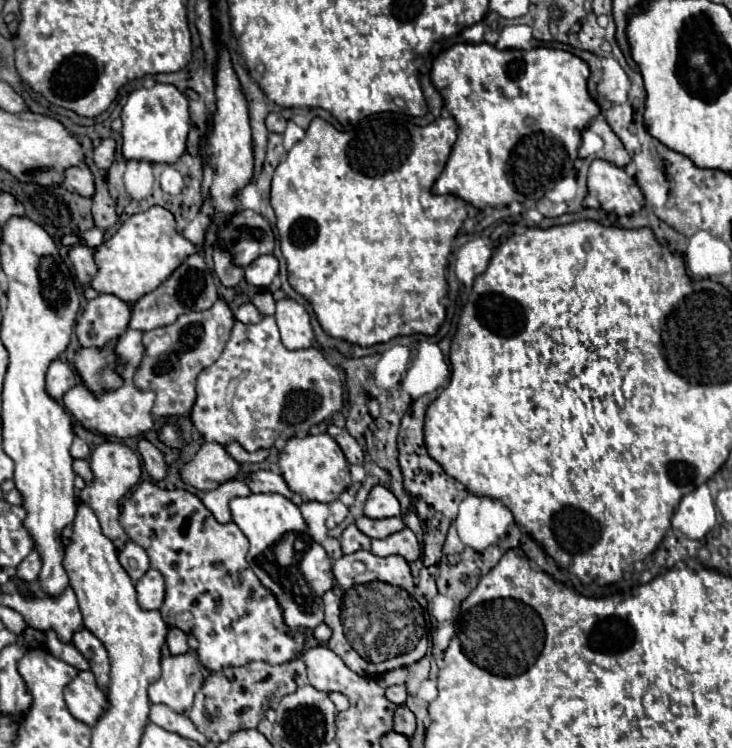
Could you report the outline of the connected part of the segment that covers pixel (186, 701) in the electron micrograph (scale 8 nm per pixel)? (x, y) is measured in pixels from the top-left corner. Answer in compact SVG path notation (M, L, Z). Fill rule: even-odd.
M191 654L167 656L161 660L161 666L161 678L149 686L149 700L167 704L177 714L185 714L193 706L193 696L203 686L201 666Z

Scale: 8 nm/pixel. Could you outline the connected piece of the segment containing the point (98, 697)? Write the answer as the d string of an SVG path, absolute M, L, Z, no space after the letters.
M83 670L65 686L65 702L77 720L93 726L107 708L107 694L99 690L95 676Z

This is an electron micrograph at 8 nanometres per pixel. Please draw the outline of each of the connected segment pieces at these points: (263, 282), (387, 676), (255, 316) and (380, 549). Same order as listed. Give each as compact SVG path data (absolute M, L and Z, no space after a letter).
M259 256L243 272L245 272L245 280L249 286L265 288L277 276L277 270L279 270L279 262L275 256Z
M399 666L399 668L393 668L393 670L385 672L385 674L381 674L381 676L377 678L377 684L379 684L379 686L383 686L383 688L393 686L393 684L405 684L407 674L409 674L409 668Z
M247 302L247 304L241 304L241 306L235 310L235 318L237 318L239 322L243 322L243 324L255 324L255 322L259 322L263 316L257 312L257 308L255 308L251 302Z
M403 528L387 538L381 540L373 540L371 552L375 556L391 556L391 554L399 554L403 556L407 562L415 562L421 554L421 546L415 538L415 534L409 528Z

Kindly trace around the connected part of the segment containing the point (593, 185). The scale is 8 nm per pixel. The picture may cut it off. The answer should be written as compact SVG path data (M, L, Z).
M595 160L589 166L587 176L589 194L599 200L599 206L607 214L633 214L643 208L643 192L635 178L627 176L623 168L611 162Z

